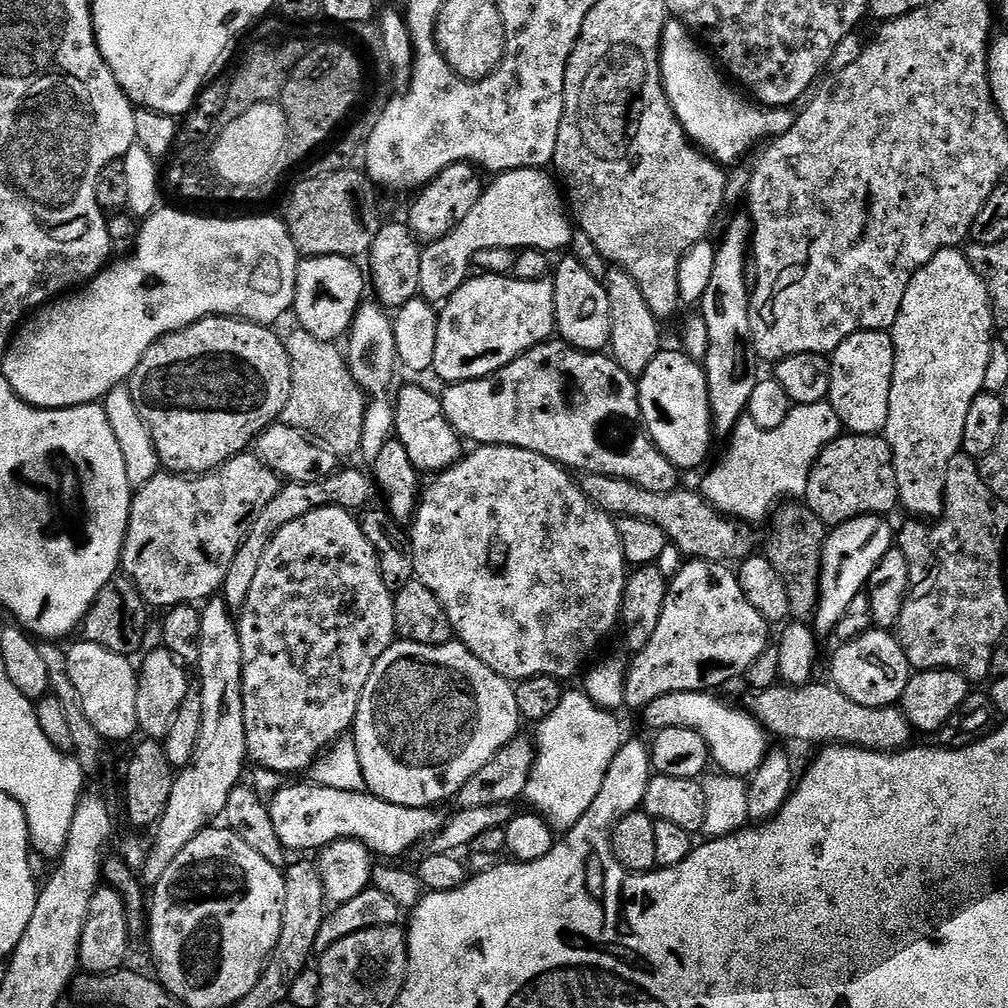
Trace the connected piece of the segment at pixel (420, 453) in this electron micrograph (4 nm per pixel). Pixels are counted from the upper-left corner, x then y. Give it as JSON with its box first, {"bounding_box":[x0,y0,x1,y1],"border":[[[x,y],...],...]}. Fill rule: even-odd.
{"bounding_box":[395,384,462,474],"border":[[[408,384],[400,393],[395,393],[395,439],[406,446],[406,454],[416,471],[421,474],[439,474],[448,471],[462,458],[460,436],[446,418],[437,393],[427,392],[416,384]]]}

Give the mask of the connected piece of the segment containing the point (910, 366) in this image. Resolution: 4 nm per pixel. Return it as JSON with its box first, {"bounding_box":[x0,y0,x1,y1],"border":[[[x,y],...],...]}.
{"bounding_box":[882,248,994,518],"border":[[[947,248],[934,254],[934,258],[914,274],[910,286],[906,286],[906,298],[902,298],[898,318],[890,330],[894,346],[893,385],[890,386],[889,418],[882,435],[894,458],[899,507],[912,512],[908,514],[913,517],[938,518],[944,512],[948,463],[962,451],[962,434],[966,430],[970,402],[984,391],[986,366],[994,343],[992,332],[994,321],[986,286],[982,278],[974,274],[974,266],[970,266],[967,255],[960,248]]]}

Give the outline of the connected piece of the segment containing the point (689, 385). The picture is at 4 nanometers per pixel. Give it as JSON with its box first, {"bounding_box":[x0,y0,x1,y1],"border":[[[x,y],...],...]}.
{"bounding_box":[638,350,714,470],"border":[[[662,350],[646,366],[646,370],[638,377],[640,389],[640,419],[644,421],[644,429],[648,431],[649,438],[662,455],[678,470],[696,468],[708,456],[714,441],[712,426],[712,411],[710,410],[710,396],[708,394],[708,379],[704,373],[703,363],[693,360],[683,350],[668,352]]]}

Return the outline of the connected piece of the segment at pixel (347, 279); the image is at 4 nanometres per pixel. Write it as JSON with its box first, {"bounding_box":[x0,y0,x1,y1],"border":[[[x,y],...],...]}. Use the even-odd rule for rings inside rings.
{"bounding_box":[292,256,366,342],"border":[[[309,256],[307,258],[301,259],[300,265],[296,267],[296,293],[294,294],[294,302],[292,303],[292,308],[294,309],[294,316],[296,312],[297,322],[300,323],[297,325],[299,325],[299,327],[303,329],[303,331],[314,334],[314,338],[318,338],[319,340],[330,340],[333,342],[339,341],[339,336],[342,336],[342,338],[344,338],[349,335],[349,331],[356,316],[356,312],[359,310],[362,301],[365,299],[364,288],[366,292],[365,273],[362,271],[361,265],[359,268],[359,266],[356,264],[359,263],[357,263],[355,259],[349,258],[347,256]]]}

